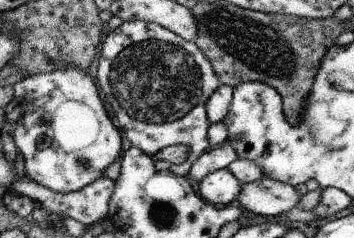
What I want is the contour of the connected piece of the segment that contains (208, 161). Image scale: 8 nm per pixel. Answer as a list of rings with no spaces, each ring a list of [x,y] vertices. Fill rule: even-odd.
[[[228,143],[218,145],[216,148],[202,152],[188,169],[187,176],[196,182],[200,182],[207,174],[218,169],[226,169],[226,166],[235,158],[236,153]]]

